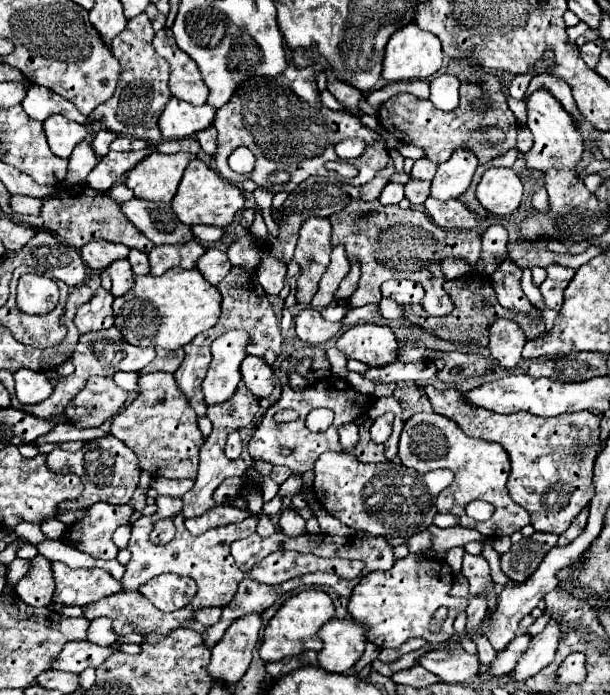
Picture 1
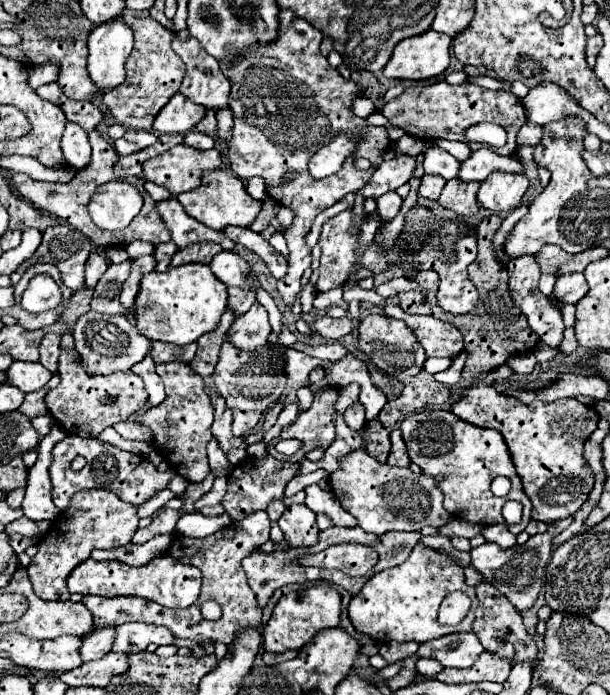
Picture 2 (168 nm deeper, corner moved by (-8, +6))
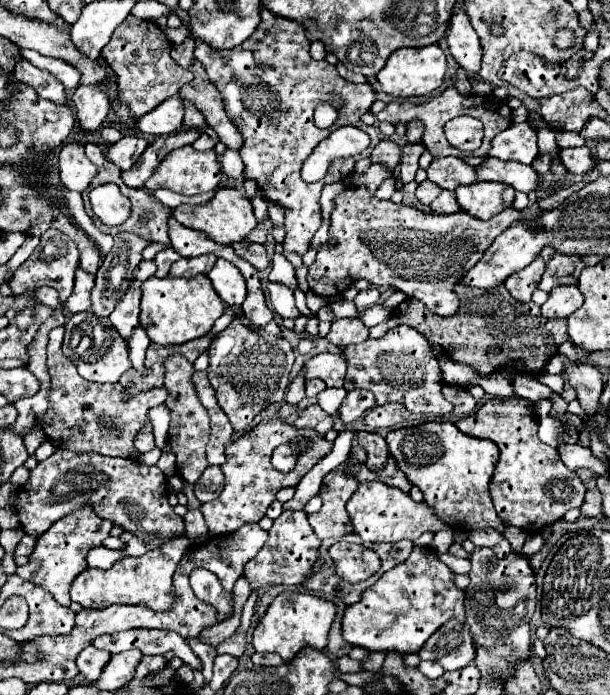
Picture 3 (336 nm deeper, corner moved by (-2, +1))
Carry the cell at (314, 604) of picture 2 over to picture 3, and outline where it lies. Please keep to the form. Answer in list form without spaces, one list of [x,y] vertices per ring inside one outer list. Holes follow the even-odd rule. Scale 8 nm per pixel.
[[[287,590],[271,602],[271,606],[267,608],[265,616],[259,620],[259,624],[253,632],[251,644],[253,644],[255,652],[275,652],[285,662],[289,662],[299,650],[303,650],[307,646],[323,650],[327,646],[327,634],[329,634],[335,614],[337,614],[337,606],[333,602],[317,598],[309,592]]]

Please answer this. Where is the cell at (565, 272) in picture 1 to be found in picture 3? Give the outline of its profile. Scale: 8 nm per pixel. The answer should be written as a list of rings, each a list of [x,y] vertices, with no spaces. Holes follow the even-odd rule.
[[[557,286],[551,290],[549,300],[541,306],[541,314],[549,320],[553,318],[567,318],[583,304],[583,294],[577,286]]]

